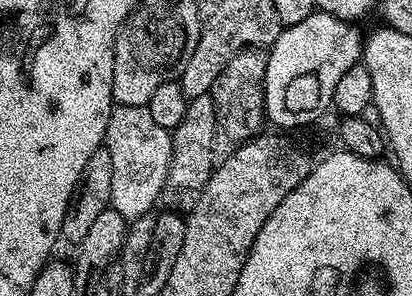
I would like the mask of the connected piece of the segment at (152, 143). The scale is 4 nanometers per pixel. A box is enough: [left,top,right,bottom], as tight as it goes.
[104,104,172,221]

